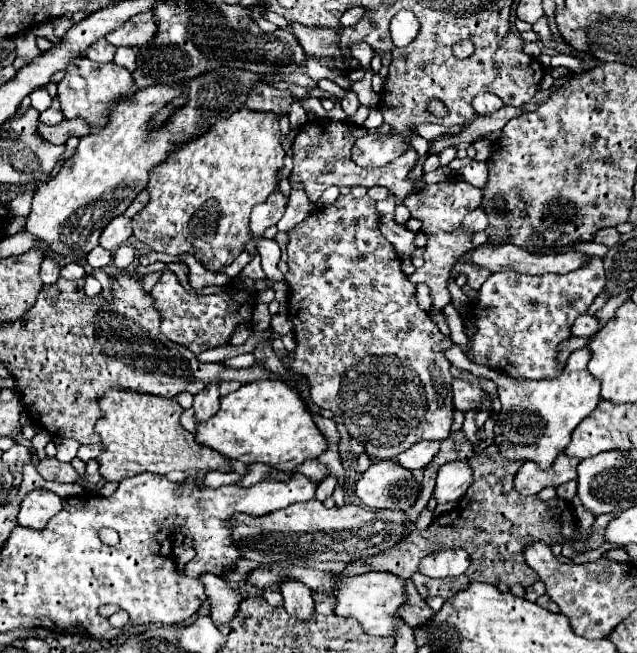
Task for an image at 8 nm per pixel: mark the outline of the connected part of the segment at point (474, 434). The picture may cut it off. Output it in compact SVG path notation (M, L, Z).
M480 410L480 414L466 414L466 420L462 424L462 432L476 446L482 442L482 438L478 436L478 430L484 426L486 418L488 418L488 412L486 410Z

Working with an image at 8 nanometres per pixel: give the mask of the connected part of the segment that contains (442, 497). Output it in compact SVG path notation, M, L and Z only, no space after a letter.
M448 462L438 470L434 498L438 504L458 502L472 484L472 468L466 462Z

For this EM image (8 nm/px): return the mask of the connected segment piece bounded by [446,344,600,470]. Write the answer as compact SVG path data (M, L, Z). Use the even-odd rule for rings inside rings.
M452 344L446 350L446 358L462 370L472 370L474 374L484 374L500 386L500 402L502 410L494 418L494 444L500 454L510 462L534 462L540 470L548 470L556 456L568 446L574 428L590 416L590 412L600 402L600 382L588 376L588 358L590 350L574 350L564 366L564 374L552 382L516 382L506 378L506 374L496 374L494 370L484 370L482 366L472 366L458 344Z

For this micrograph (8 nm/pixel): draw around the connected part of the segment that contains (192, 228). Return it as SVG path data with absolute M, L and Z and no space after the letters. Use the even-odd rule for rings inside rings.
M236 110L232 116L208 126L204 134L180 142L168 152L166 160L154 166L148 174L150 202L132 218L134 236L148 244L156 252L180 254L190 252L208 266L212 272L220 272L224 266L244 250L244 244L252 238L248 230L248 216L254 204L264 202L276 188L276 172L282 168L284 148L280 146L280 126L272 112Z

